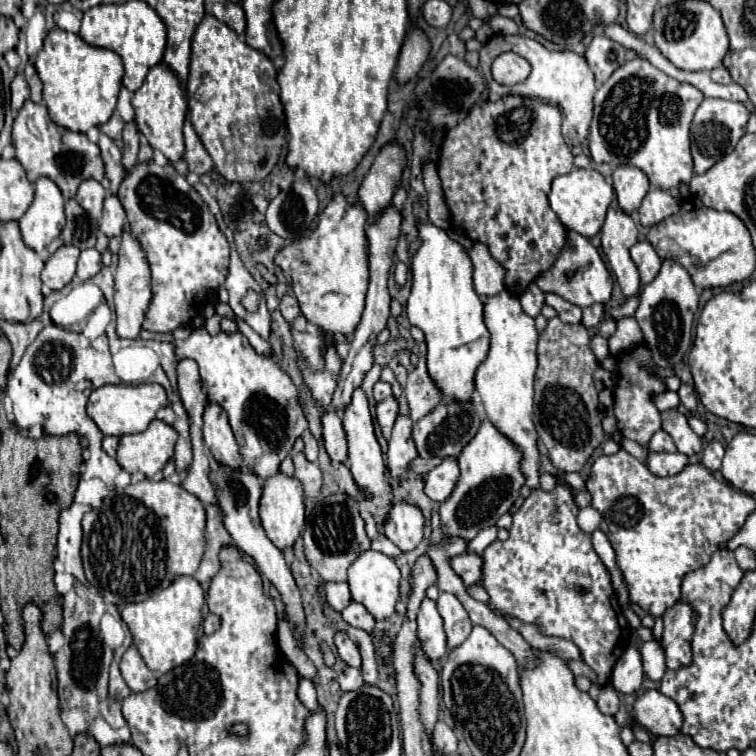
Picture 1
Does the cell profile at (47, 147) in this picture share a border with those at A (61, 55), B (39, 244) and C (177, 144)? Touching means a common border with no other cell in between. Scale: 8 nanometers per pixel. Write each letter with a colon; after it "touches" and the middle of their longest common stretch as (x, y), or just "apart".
A: touches (59, 124)
B: touches (54, 182)
C: apart

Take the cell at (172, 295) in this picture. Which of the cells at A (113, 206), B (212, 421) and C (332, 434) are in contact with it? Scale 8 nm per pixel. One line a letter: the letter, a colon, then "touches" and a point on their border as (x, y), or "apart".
A: touches (124, 209)
B: apart
C: apart

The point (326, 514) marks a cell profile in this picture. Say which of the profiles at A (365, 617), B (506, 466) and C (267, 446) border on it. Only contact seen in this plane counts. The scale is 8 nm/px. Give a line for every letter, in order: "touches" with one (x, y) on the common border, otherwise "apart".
A: apart
B: apart
C: apart

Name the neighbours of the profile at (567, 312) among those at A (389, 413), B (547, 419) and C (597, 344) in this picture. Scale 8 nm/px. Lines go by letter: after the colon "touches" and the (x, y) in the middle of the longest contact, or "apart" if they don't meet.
A: apart
B: touches (567, 322)
C: apart

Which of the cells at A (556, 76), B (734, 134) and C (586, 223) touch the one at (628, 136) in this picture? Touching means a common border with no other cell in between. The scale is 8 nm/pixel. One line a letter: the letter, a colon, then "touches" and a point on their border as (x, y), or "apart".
A: touches (593, 110)
B: touches (689, 136)
C: touches (589, 150)

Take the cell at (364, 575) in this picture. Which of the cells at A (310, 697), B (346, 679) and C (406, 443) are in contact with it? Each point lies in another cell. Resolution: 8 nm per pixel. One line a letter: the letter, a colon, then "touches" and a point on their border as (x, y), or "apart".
A: apart
B: apart
C: apart

